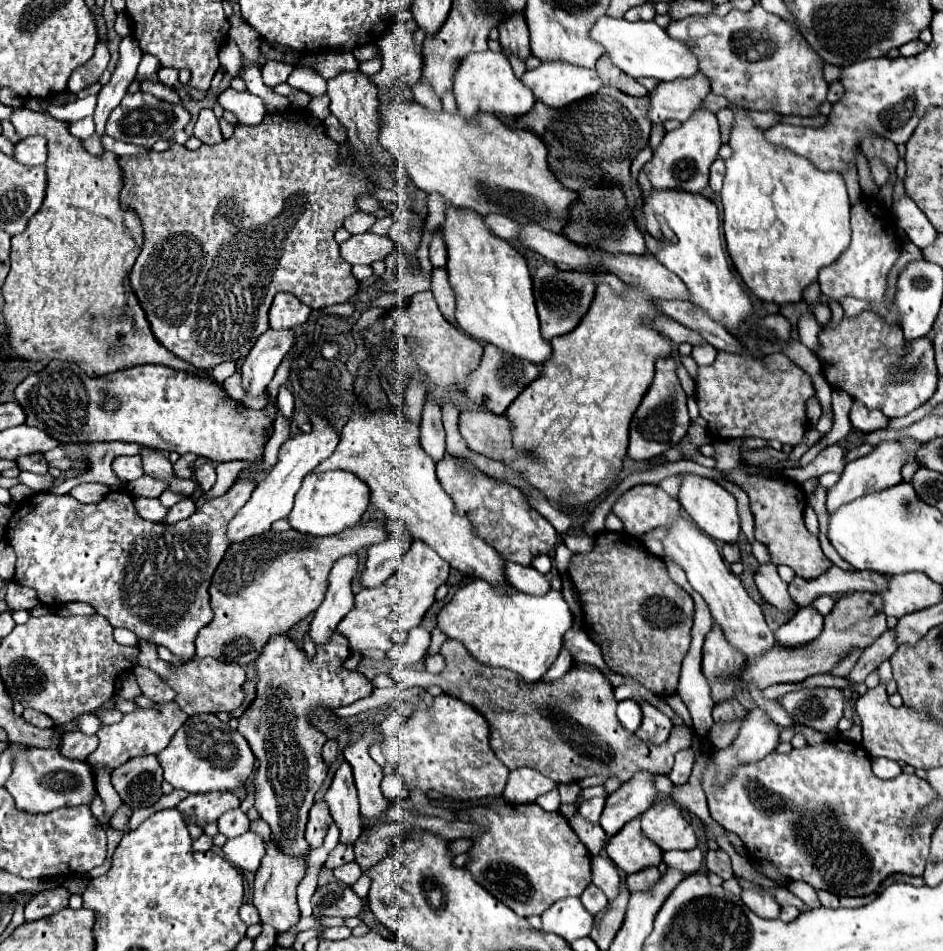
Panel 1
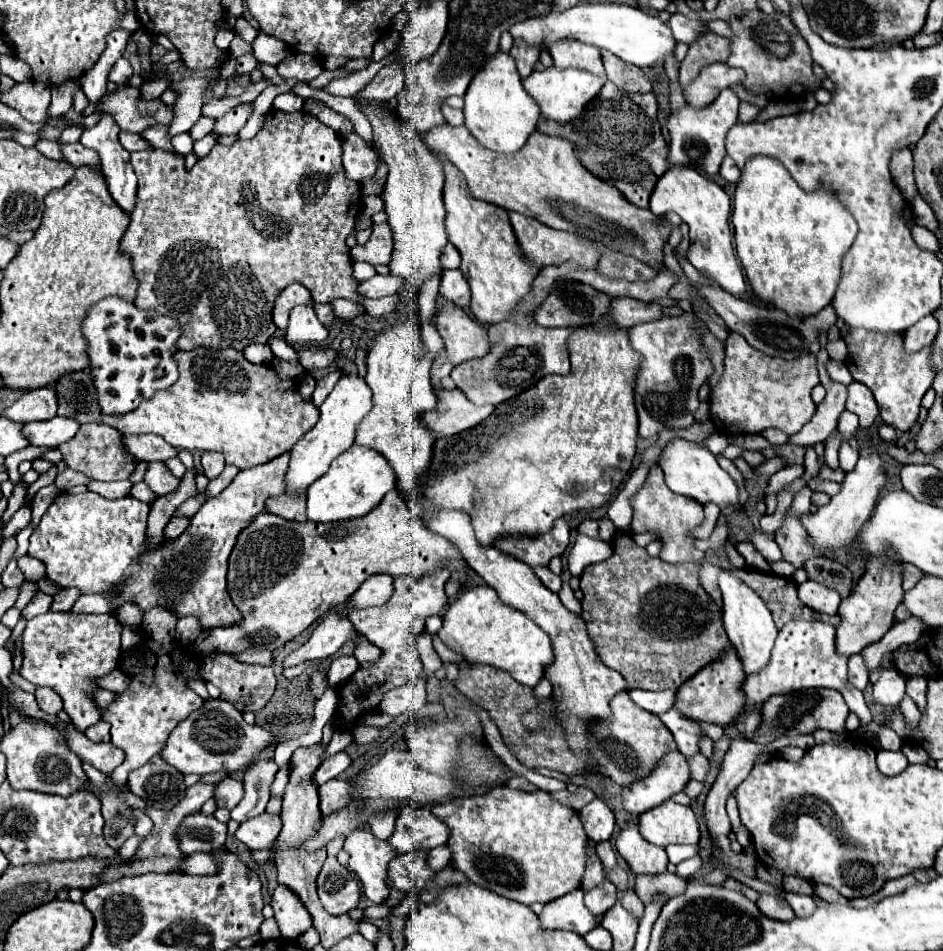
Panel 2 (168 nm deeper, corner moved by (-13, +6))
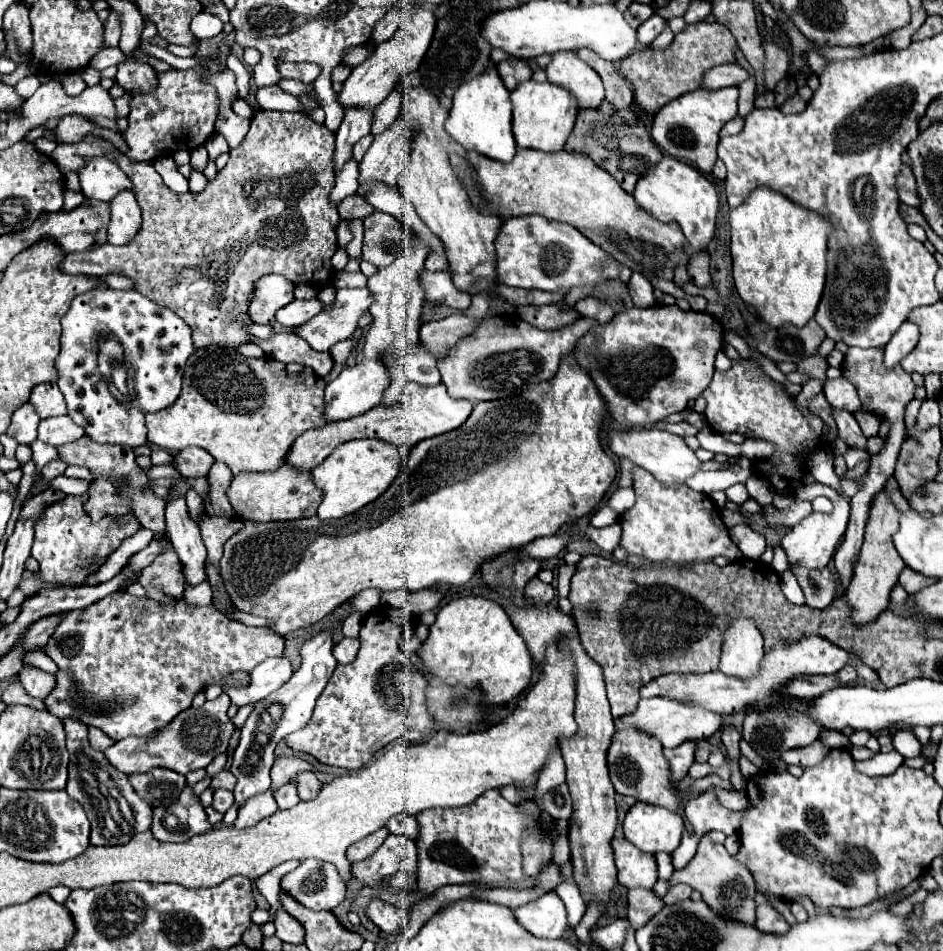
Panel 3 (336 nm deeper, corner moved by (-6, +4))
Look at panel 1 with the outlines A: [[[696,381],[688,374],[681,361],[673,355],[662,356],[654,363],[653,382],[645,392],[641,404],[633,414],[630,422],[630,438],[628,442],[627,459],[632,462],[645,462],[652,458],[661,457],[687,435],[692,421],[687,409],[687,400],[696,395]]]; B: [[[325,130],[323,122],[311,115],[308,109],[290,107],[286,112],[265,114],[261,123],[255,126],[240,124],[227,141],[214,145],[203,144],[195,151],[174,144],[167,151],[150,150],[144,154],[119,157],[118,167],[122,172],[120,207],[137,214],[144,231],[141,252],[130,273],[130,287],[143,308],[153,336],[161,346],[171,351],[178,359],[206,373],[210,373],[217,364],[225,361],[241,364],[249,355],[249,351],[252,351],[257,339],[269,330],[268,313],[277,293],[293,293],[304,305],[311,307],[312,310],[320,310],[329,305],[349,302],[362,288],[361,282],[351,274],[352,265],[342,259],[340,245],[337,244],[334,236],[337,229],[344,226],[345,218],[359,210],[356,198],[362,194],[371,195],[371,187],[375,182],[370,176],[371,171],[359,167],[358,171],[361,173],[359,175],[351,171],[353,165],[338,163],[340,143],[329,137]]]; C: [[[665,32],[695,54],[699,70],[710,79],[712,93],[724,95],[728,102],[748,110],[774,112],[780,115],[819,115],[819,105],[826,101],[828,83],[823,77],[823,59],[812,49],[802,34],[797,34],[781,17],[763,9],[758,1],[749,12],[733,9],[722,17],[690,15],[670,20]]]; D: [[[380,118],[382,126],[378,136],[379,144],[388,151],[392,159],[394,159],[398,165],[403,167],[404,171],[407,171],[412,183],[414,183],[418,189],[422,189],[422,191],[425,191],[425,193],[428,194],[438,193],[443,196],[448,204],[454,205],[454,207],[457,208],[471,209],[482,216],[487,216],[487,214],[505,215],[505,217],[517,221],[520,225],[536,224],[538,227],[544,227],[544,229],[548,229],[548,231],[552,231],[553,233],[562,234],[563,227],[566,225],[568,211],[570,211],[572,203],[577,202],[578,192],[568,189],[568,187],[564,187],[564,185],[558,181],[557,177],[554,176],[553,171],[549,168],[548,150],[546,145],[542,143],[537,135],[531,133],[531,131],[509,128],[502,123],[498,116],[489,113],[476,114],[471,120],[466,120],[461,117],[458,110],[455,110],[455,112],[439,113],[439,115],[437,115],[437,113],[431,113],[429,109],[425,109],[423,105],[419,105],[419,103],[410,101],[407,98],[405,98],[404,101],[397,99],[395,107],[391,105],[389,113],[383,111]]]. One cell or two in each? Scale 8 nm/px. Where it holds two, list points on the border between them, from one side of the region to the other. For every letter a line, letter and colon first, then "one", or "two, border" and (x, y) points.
A: two, border (681, 363), (676, 369), (676, 376), (681, 388), (688, 397)
B: one
C: one
D: one

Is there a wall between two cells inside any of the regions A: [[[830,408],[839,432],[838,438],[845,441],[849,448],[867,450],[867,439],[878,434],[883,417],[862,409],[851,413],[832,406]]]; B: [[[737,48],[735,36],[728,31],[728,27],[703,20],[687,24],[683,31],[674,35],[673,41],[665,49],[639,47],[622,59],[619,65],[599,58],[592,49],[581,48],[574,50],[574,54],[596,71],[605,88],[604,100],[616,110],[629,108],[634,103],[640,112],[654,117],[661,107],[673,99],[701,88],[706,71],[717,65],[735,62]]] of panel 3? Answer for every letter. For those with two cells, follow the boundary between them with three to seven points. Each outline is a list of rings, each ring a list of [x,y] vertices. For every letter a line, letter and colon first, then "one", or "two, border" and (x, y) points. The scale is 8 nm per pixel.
A: two, border (851, 414), (854, 416), (860, 431), (867, 438)
B: two, border (619, 65), (619, 71), (629, 83), (634, 102)

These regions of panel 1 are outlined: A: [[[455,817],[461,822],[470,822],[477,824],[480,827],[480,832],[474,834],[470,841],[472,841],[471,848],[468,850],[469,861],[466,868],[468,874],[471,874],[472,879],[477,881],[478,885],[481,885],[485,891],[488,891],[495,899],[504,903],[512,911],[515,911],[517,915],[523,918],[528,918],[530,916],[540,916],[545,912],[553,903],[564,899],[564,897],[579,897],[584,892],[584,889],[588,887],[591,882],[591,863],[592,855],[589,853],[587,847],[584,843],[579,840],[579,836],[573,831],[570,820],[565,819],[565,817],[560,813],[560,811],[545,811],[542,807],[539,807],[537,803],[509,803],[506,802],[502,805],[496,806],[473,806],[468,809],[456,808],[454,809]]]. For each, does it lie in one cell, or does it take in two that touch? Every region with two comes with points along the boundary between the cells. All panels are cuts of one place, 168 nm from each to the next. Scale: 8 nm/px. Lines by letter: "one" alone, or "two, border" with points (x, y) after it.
A: one

